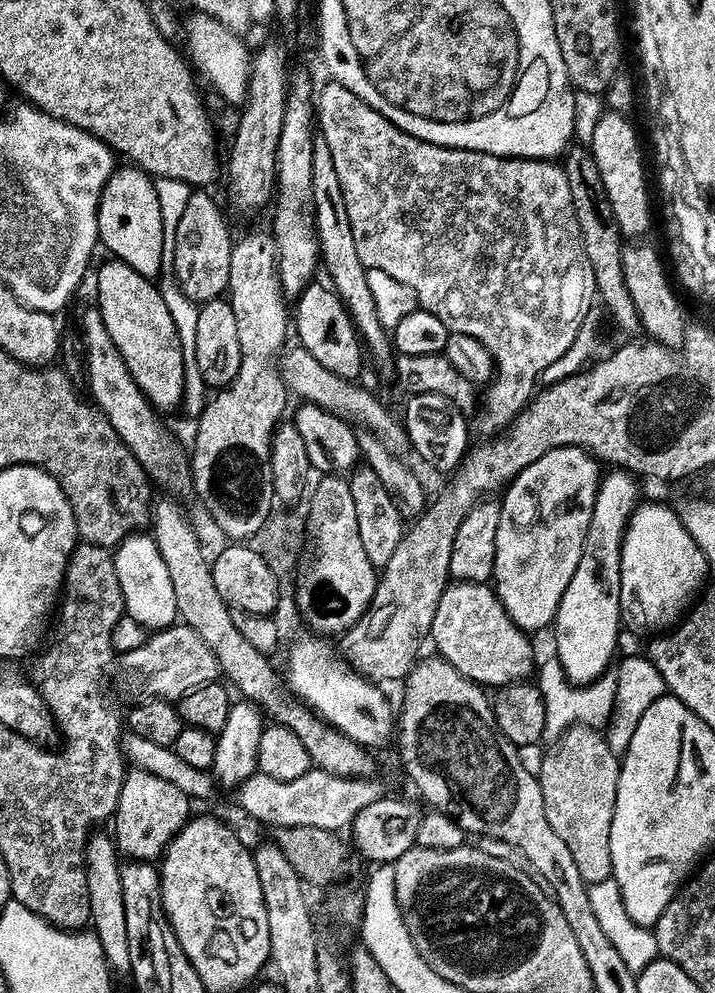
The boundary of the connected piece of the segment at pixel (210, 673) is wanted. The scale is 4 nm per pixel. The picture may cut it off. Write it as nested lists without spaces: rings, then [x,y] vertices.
[[[173,623],[170,628],[162,628],[151,633],[145,644],[132,648],[124,657],[119,657],[120,677],[116,680],[116,688],[131,702],[145,700],[179,701],[180,697],[221,679],[218,658],[214,650],[199,637],[189,624]]]

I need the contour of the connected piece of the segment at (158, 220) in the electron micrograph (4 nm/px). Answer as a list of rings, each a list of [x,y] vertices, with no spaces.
[[[136,166],[113,171],[104,184],[104,193],[98,197],[96,217],[100,231],[99,243],[109,248],[117,260],[128,263],[138,274],[156,278],[160,272],[160,259],[166,256],[162,210],[158,210],[158,194],[153,177]]]

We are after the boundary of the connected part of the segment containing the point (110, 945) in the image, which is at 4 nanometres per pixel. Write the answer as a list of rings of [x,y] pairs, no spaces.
[[[93,833],[85,848],[85,864],[87,866],[87,890],[90,894],[90,921],[99,944],[102,946],[104,959],[116,973],[129,973],[132,968],[130,962],[129,939],[126,931],[126,910],[122,898],[122,882],[120,881],[121,865],[115,841],[108,835]]]

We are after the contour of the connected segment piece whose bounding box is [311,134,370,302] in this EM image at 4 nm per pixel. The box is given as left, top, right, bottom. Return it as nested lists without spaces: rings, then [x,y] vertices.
[[[319,134],[313,138],[312,182],[311,213],[316,225],[316,241],[320,243],[323,271],[324,268],[328,271],[329,278],[327,279],[341,300],[368,302],[370,301],[370,288],[366,282],[366,269],[362,258],[358,258],[358,249],[354,246],[354,230],[350,230],[350,218],[346,215],[342,186],[338,186],[338,170],[334,170],[334,158],[330,158],[330,146],[326,146],[326,138]]]

